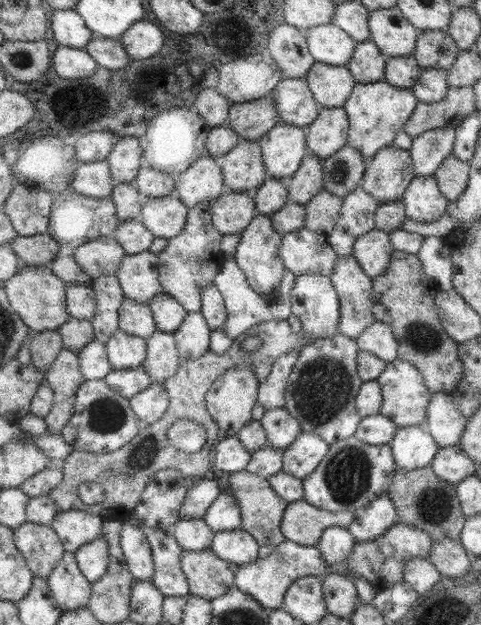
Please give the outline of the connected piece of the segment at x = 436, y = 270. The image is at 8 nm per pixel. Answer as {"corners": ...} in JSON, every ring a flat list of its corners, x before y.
{"corners":[[424,238,424,245,417,256,425,266,425,273,438,284,442,291,451,291,455,288,454,264,452,264,450,248,444,244,442,238]]}

